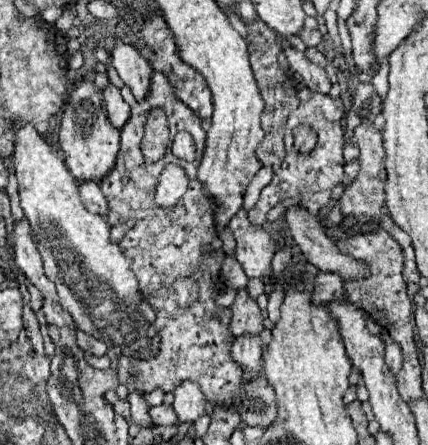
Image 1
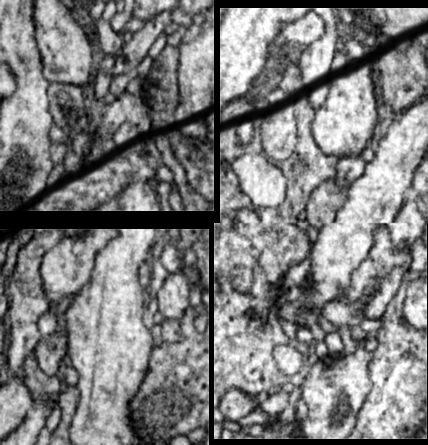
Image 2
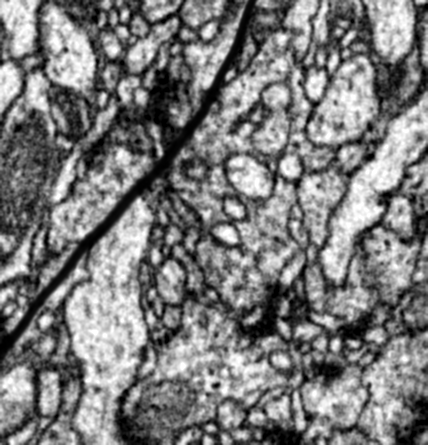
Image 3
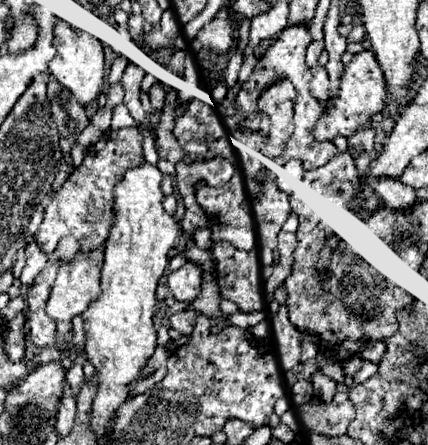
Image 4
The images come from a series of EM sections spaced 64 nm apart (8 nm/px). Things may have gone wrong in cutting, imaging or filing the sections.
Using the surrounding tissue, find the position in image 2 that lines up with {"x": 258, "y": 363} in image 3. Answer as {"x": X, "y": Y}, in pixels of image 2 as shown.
{"x": 261, "y": 357}

